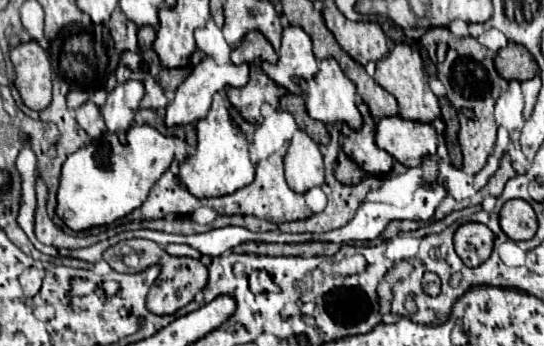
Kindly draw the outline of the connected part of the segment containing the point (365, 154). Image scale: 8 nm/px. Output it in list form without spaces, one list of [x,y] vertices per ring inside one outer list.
[[[364,103],[358,105],[364,125],[362,131],[354,131],[348,125],[342,125],[342,151],[358,163],[358,167],[362,167],[368,175],[372,177],[382,177],[386,173],[392,171],[394,159],[390,155],[386,155],[386,151],[378,149],[374,143],[374,131],[376,131],[376,123],[370,117],[370,111]]]

